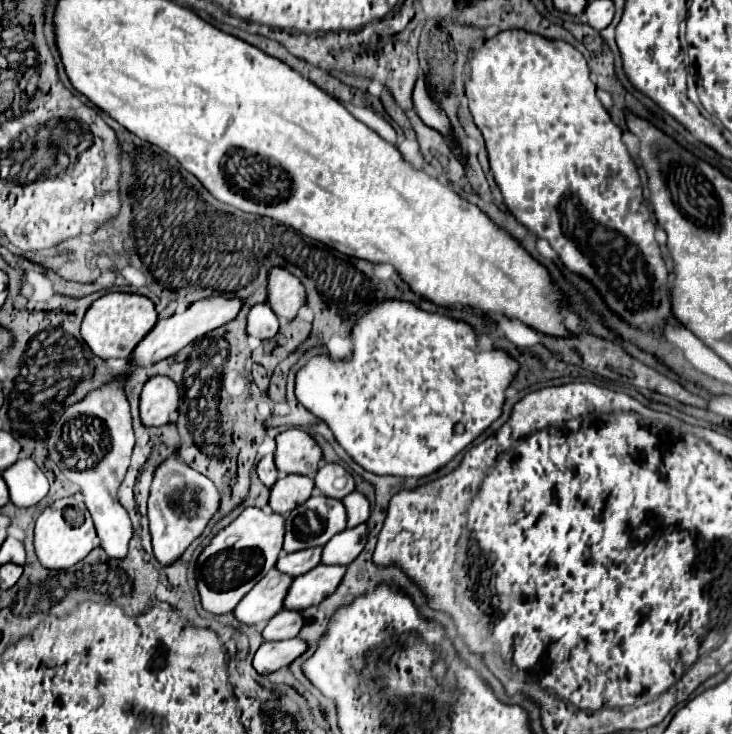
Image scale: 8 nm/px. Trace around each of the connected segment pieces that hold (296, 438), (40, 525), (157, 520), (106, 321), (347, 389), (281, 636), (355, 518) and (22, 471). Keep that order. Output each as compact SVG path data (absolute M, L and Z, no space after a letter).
M292 428L276 436L276 466L282 476L302 474L314 478L322 460L322 448L304 430Z
M80 496L56 500L36 520L34 546L36 546L40 564L44 564L48 570L66 570L66 568L78 564L80 560L84 560L90 554L90 550L94 550L94 544L96 544L96 528L92 524L90 512Z
M168 458L162 462L154 474L150 500L148 500L148 518L150 518L150 534L154 556L162 566L174 564L186 548L202 536L210 518L220 508L220 492L210 478L192 470L178 458Z
M112 292L98 298L86 312L82 320L82 338L90 346L90 350L100 358L124 358L130 356L134 346L154 328L158 320L158 312L146 296L140 294L122 294Z
M388 300L382 304L374 304L372 310L368 314L364 314L354 330L352 330L352 344L354 344L354 356L348 362L340 362L334 360L330 356L318 356L318 364L312 362L312 366L302 368L297 372L295 378L295 395L300 400L300 404L304 404L310 412L314 412L318 418L322 418L330 430L334 432L336 440L340 442L340 446L354 458L354 460L362 460L362 468L368 468L370 472L376 474L394 474L394 476L412 476L412 478L422 478L422 476L430 476L432 472L440 470L444 464L448 464L462 448L466 448L476 436L480 436L500 414L502 414L502 404L504 404L504 392L510 386L512 378L518 372L518 364L516 360L512 360L506 352L502 350L490 350L490 352L478 352L476 346L476 334L474 330L458 320L452 318L444 318L440 314L430 314L424 312L420 308L416 308L412 302L398 302L398 300Z
M280 610L264 628L266 640L288 640L298 636L302 628L302 614L298 610Z
M352 492L352 494L348 494L342 502L344 502L346 512L348 512L348 528L354 528L354 526L366 522L370 500L368 500L364 494Z
M20 458L2 472L2 478L10 490L10 500L20 508L34 506L48 494L48 480L32 458Z

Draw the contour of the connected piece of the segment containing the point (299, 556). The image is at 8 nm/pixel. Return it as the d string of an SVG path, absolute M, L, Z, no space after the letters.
M306 548L304 552L294 552L294 554L282 554L276 568L280 572L286 572L290 576L300 576L310 572L320 564L322 558L322 548Z

